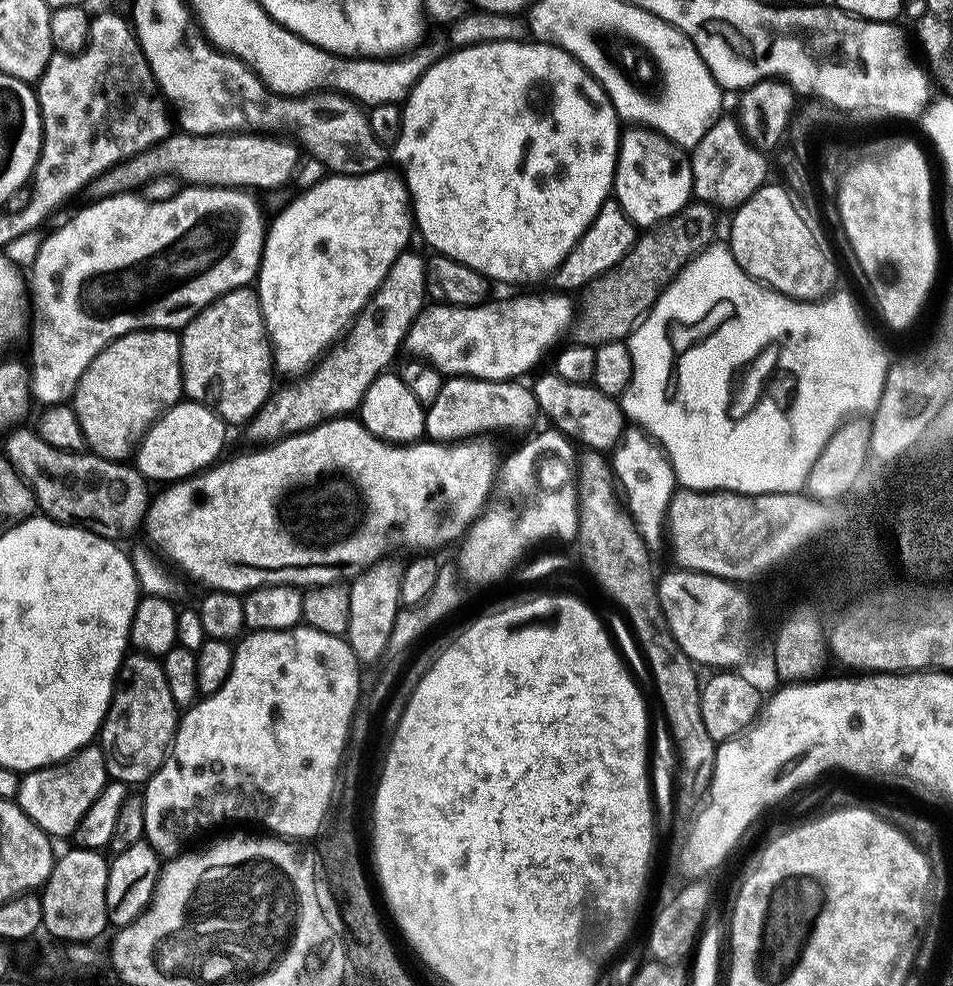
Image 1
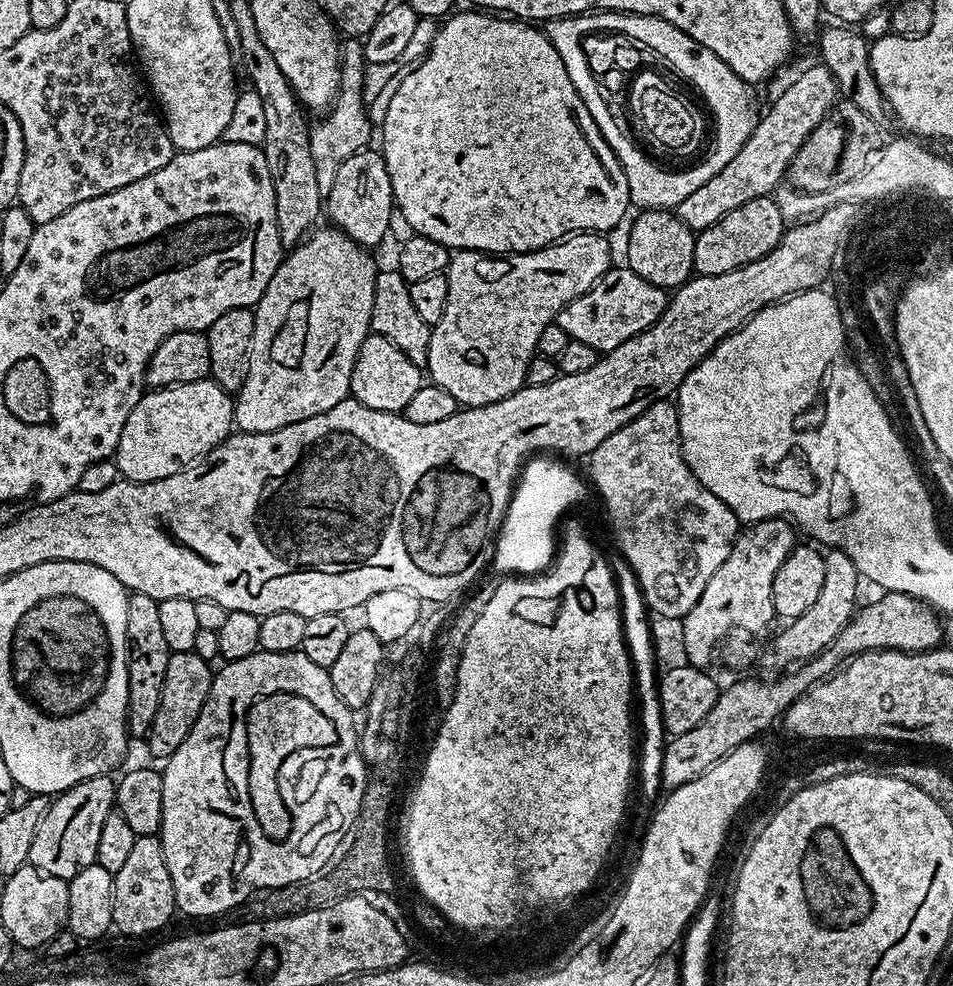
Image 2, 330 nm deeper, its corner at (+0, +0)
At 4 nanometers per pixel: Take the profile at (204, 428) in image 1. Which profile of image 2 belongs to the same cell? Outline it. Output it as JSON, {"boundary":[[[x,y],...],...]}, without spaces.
{"boundary":[[[211,378],[198,382],[174,384],[171,388],[148,390],[141,395],[134,410],[130,410],[130,414],[126,418],[126,426],[122,430],[114,453],[116,467],[123,479],[134,480],[138,484],[161,480],[207,456],[209,450],[220,445],[233,431],[233,428],[233,397],[221,390],[216,381]]]}

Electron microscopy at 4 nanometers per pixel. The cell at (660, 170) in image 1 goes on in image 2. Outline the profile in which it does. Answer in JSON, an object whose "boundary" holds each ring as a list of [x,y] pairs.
{"boundary":[[[644,210],[628,232],[627,267],[646,282],[665,290],[675,290],[693,275],[692,259],[696,236],[680,217],[668,210]]]}

